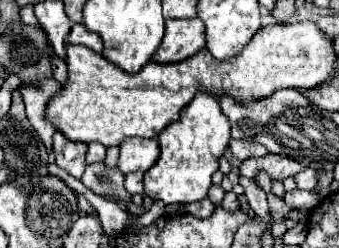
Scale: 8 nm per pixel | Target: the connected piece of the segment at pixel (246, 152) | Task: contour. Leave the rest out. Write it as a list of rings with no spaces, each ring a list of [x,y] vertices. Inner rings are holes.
[[[230,139],[230,150],[238,160],[246,160],[252,156],[262,156],[268,150],[262,144],[254,144],[254,142],[246,142],[246,140]]]

